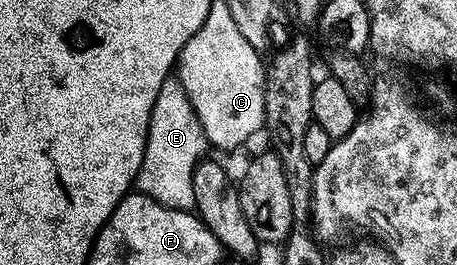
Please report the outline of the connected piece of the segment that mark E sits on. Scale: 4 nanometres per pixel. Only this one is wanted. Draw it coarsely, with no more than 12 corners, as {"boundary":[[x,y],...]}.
{"boundary":[[177,79],[150,112],[137,192],[194,209],[207,156],[200,119]]}

